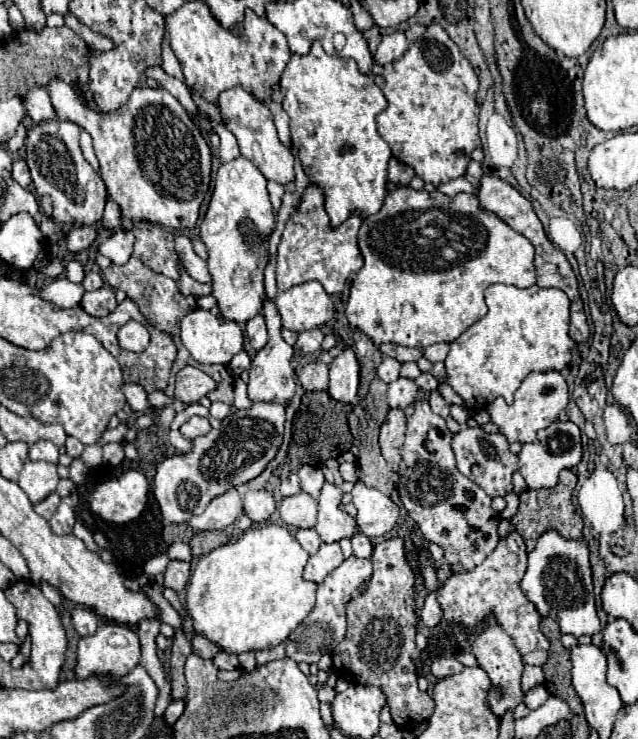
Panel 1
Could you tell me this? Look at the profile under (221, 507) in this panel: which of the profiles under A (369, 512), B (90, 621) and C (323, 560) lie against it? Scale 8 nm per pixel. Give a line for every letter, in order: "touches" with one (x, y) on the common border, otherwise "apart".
A: apart
B: apart
C: apart

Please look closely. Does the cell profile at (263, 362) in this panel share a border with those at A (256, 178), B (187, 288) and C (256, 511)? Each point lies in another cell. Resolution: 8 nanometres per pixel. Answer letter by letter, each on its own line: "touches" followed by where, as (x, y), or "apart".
A: touches (261, 303)
B: apart
C: apart

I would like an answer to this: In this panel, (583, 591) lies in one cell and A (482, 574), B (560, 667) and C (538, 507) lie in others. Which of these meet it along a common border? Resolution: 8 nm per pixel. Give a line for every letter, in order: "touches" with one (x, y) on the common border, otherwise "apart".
A: touches (522, 589)
B: touches (555, 621)
C: touches (558, 532)

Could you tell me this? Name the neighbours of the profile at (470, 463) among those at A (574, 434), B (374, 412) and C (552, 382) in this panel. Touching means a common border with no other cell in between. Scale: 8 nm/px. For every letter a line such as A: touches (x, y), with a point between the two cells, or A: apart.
A: touches (518, 462)
B: apart
C: touches (505, 436)

